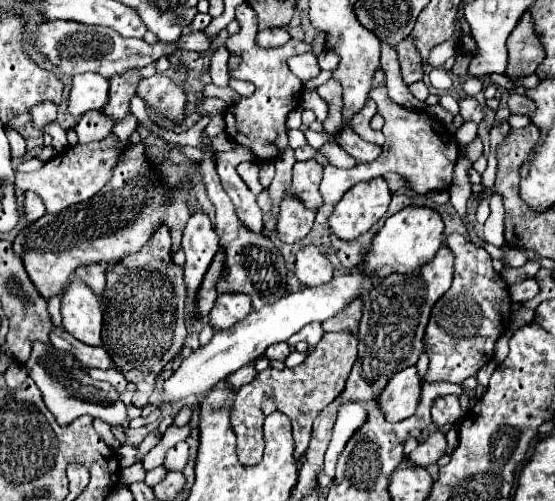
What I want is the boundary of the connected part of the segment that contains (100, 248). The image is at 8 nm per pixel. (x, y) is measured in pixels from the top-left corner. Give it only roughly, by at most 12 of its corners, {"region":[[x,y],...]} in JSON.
{"region":[[142,144],[94,198],[18,234],[42,294],[84,264],[116,264],[166,224],[172,254],[188,188],[162,194]]}

